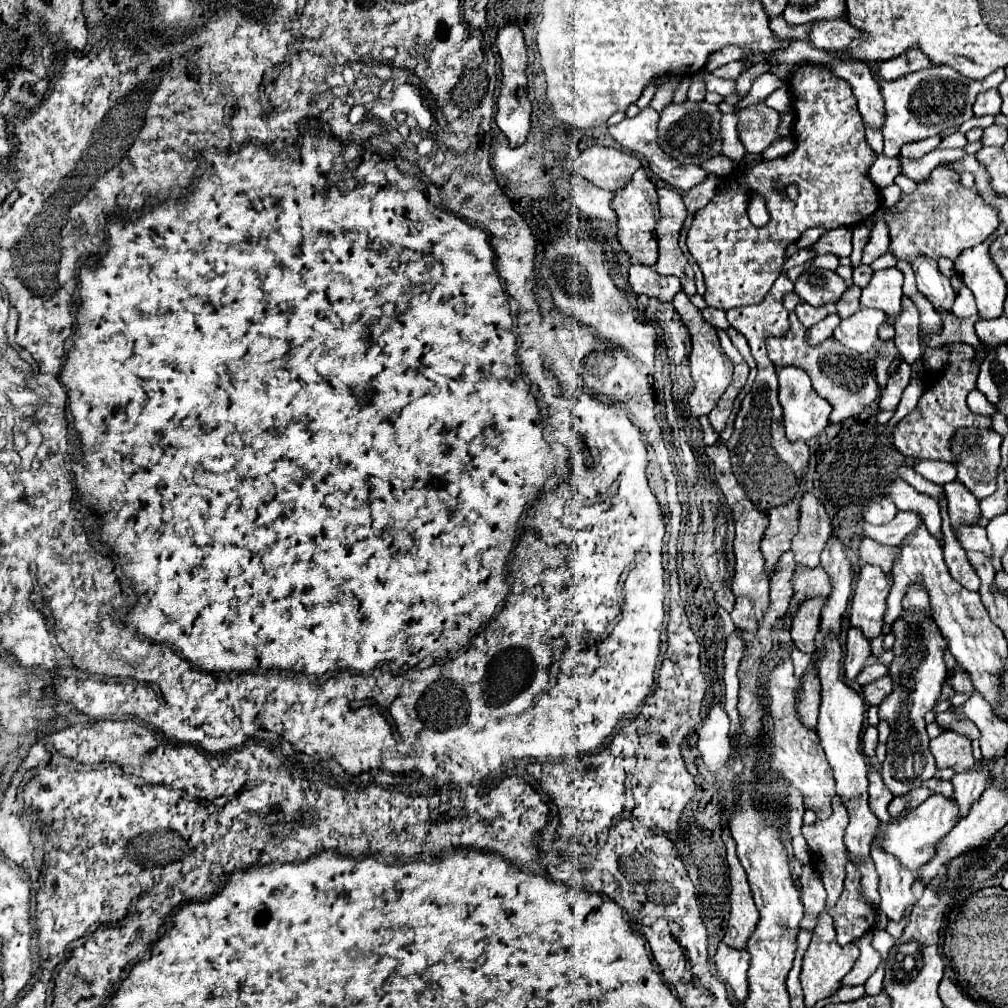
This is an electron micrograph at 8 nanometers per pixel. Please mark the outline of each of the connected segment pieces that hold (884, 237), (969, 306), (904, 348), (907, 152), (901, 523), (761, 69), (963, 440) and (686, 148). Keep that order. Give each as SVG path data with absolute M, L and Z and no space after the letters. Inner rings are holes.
M880 207L874 213L874 228L870 234L870 240L865 245L862 256L862 263L870 266L874 260L880 257L888 250L890 243L889 228L884 222L884 211Z
M963 284L952 307L955 316L967 318L978 313L975 298L968 287Z
M902 298L902 310L900 316L894 320L894 330L896 330L896 348L902 354L902 358L908 364L914 364L916 360L922 358L922 346L920 346L920 324L916 306L910 298Z
M934 136L934 138L928 138L928 140L920 140L920 142L914 142L914 144L906 144L906 146L902 148L902 158L918 160L918 158L922 158L924 154L932 152L938 144L940 144L940 136Z
M898 512L894 516L894 520L888 524L882 524L882 526L864 524L864 536L872 538L880 544L886 544L886 546L896 546L914 528L918 528L918 524L922 524L922 516L918 516L916 512Z
M758 63L757 65L754 65L751 68L747 69L736 80L735 94L745 97L750 91L754 80L769 70L770 65L768 63Z
M962 428L956 432L952 440L952 452L958 456L956 468L958 468L958 480L970 488L970 492L978 500L990 496L996 492L996 476L1000 472L1000 444L1002 436L994 430L980 430L980 428Z
M682 102L682 104L668 104L660 112L658 122L658 144L660 148L678 160L680 164L702 164L706 158L720 154L722 140L720 140L720 116L722 112L718 106L708 102Z

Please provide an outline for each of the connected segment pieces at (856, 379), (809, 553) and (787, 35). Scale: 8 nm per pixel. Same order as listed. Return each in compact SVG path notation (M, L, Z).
M790 312L790 330L786 336L782 338L774 338L770 336L766 340L766 348L768 348L768 358L772 360L774 366L798 366L802 370L808 372L808 376L812 378L812 386L814 390L832 404L832 414L830 414L830 424L836 422L844 422L846 418L852 418L856 414L860 414L874 398L878 398L878 384L876 384L876 376L872 372L870 362L852 352L852 356L848 356L848 348L844 348L840 342L836 342L834 338L828 338L822 346L810 346L806 344L806 328L798 322L796 314Z
M804 494L800 500L800 524L798 534L792 538L792 552L796 564L804 568L814 568L820 562L820 552L832 536L832 520L824 504L812 496Z
M776 16L770 20L770 28L774 30L774 34L780 40L808 40L808 26L798 24L798 26L790 26L784 16Z

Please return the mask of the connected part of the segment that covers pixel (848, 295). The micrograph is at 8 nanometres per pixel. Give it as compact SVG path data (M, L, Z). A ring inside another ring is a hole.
M852 286L850 290L846 290L844 296L840 296L840 300L834 306L836 306L836 314L840 318L852 316L858 310L858 306L860 306L860 288Z

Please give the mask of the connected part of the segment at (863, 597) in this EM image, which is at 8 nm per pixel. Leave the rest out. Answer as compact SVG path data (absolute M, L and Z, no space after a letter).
M862 564L846 618L852 626L860 628L868 640L880 636L882 632L882 616L886 610L890 586L890 574L880 572L880 568L872 564Z

